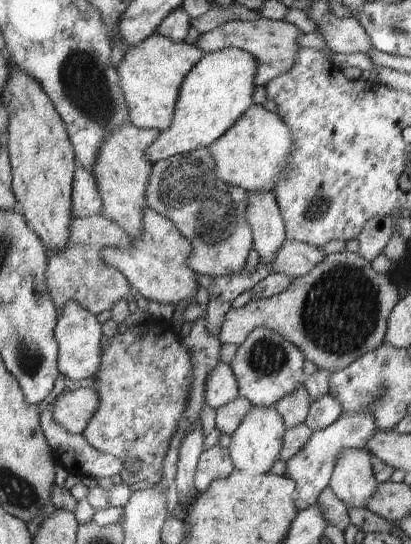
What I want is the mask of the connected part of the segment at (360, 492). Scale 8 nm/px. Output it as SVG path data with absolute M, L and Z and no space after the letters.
M366 448L344 449L338 453L329 487L346 506L365 507L376 490L378 482L370 457Z

